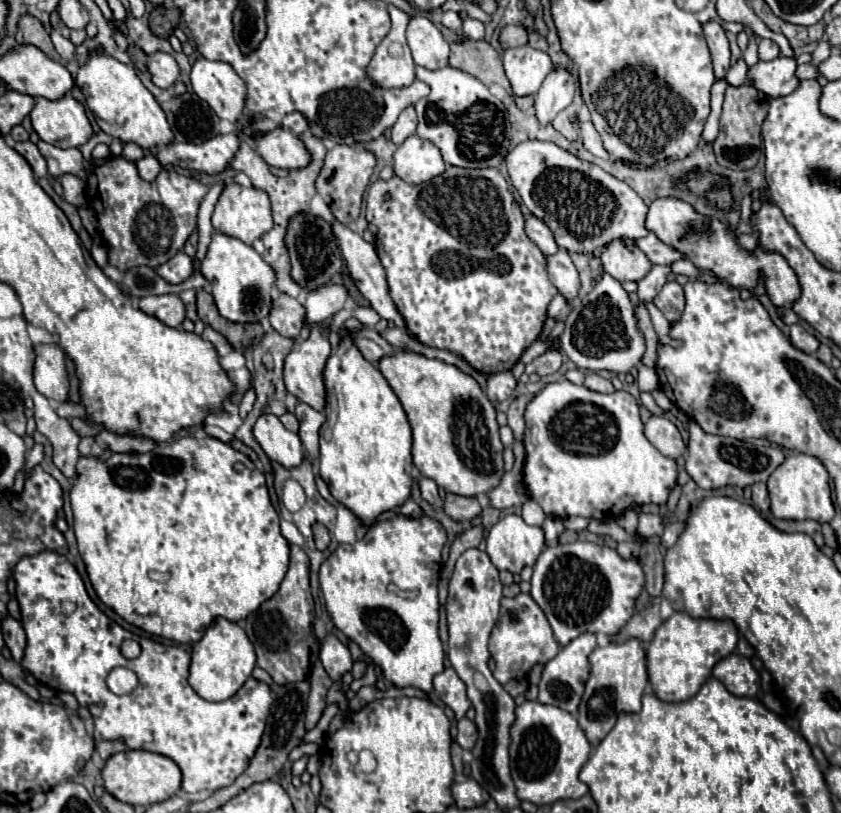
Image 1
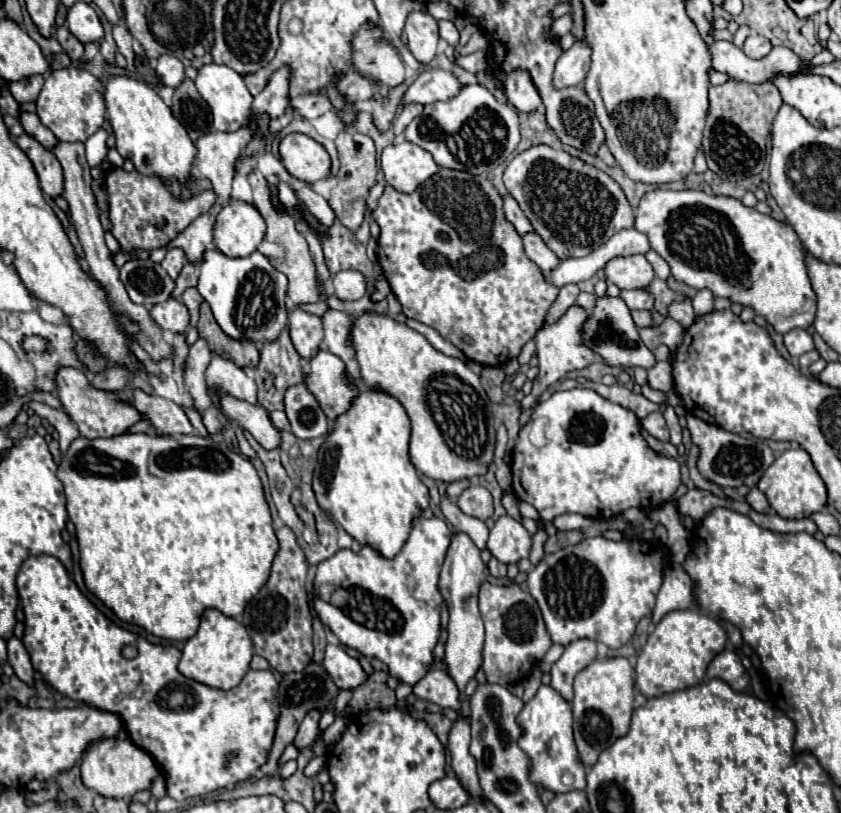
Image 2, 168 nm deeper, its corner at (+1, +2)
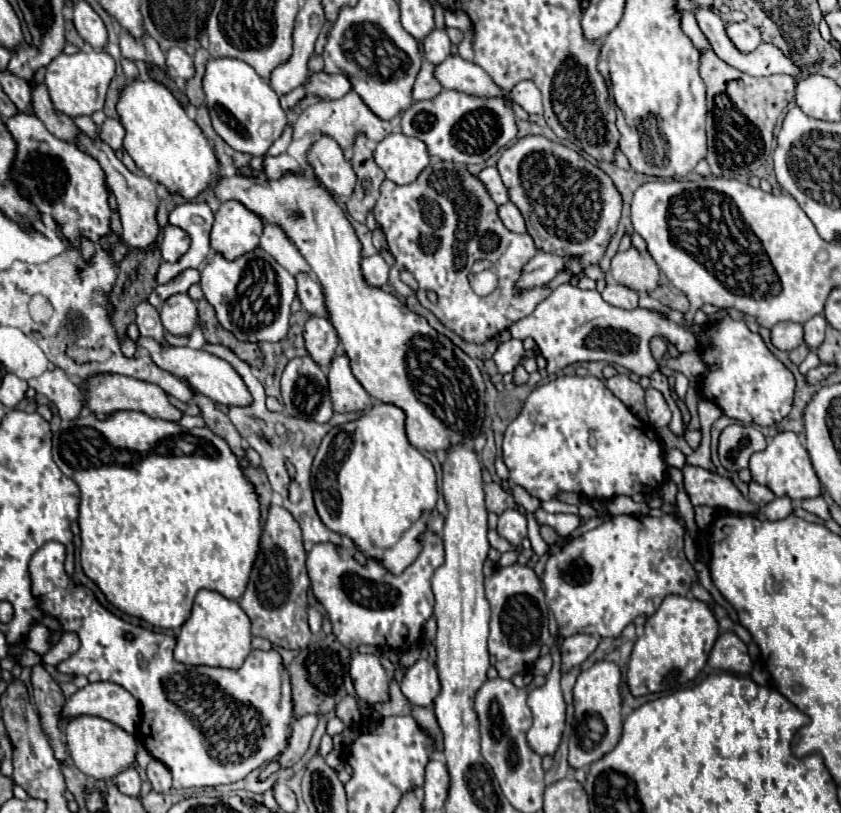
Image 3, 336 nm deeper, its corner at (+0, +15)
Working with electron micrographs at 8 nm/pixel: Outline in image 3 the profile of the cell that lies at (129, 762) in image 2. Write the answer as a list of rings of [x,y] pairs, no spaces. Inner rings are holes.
[[[78,716],[70,720],[64,728],[66,740],[68,740],[68,750],[74,766],[96,780],[110,780],[116,778],[120,772],[136,766],[136,754],[138,754],[138,742],[134,734],[122,730],[120,726],[96,718],[96,716]]]

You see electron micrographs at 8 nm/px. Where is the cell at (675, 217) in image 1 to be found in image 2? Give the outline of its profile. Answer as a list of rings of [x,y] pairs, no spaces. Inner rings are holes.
[[[653,189],[643,195],[635,209],[635,229],[649,237],[651,249],[669,263],[675,281],[697,291],[711,289],[715,299],[725,297],[731,303],[753,309],[757,315],[765,317],[779,335],[797,327],[809,329],[813,325],[817,295],[807,275],[805,245],[787,221],[777,221],[771,215],[759,213],[755,207],[745,207],[735,197],[707,195],[703,191]]]

